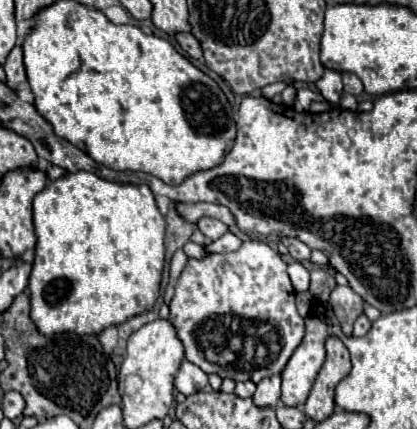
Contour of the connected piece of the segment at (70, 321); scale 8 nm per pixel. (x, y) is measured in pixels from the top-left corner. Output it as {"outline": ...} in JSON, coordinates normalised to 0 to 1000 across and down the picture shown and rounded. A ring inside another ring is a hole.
{"outline":[[[213,399],[161,403],[161,408],[122,424],[113,441],[82,459],[79,524],[84,548],[89,548],[89,571],[84,571],[79,632],[70,641],[70,697],[74,697],[74,748],[84,748],[94,776],[103,776],[103,781],[141,781],[141,776],[237,781],[247,767],[257,767],[266,758],[300,753],[305,744],[367,720],[367,711],[381,692],[381,664],[386,664],[386,641],[391,641],[391,622],[396,622],[396,571],[386,562],[386,557],[396,557],[396,510],[386,506],[372,464],[367,464],[367,450],[353,431],[257,422],[257,417],[233,413],[228,403],[213,403]]]}

